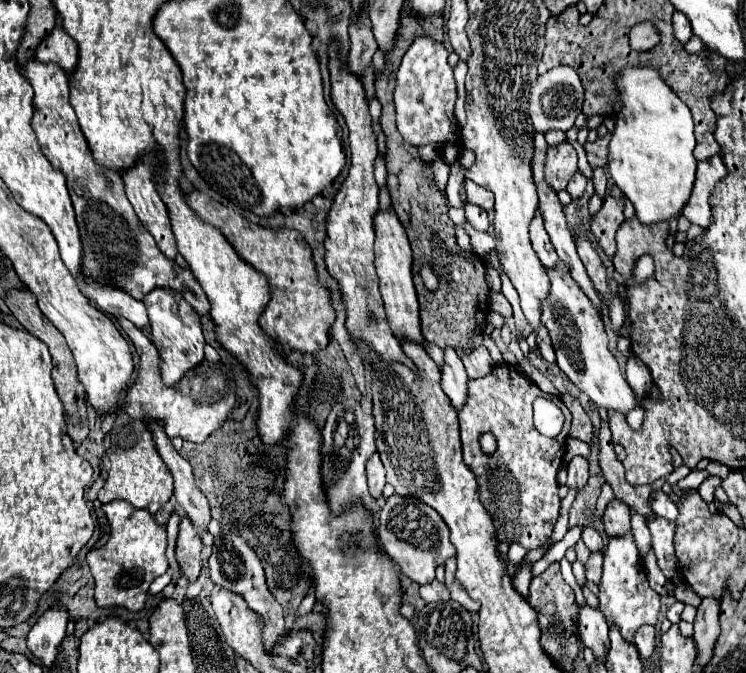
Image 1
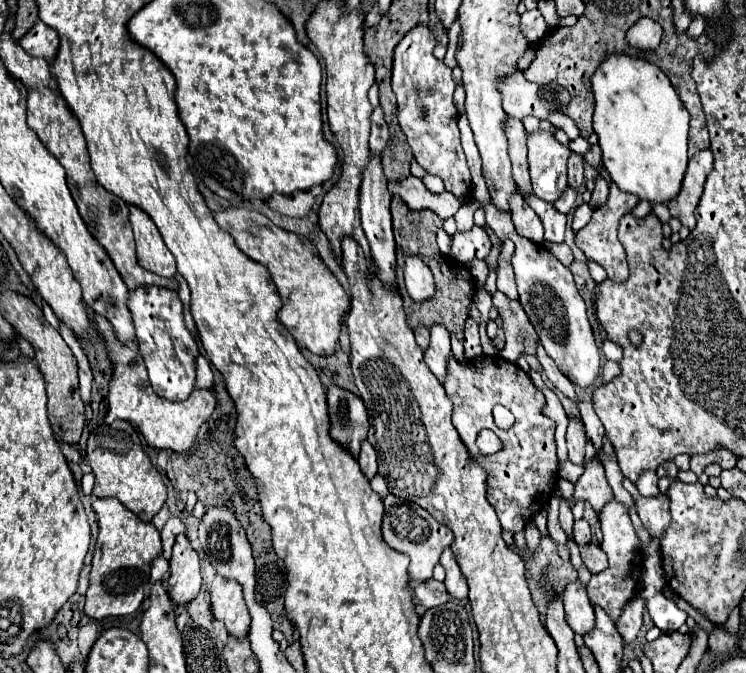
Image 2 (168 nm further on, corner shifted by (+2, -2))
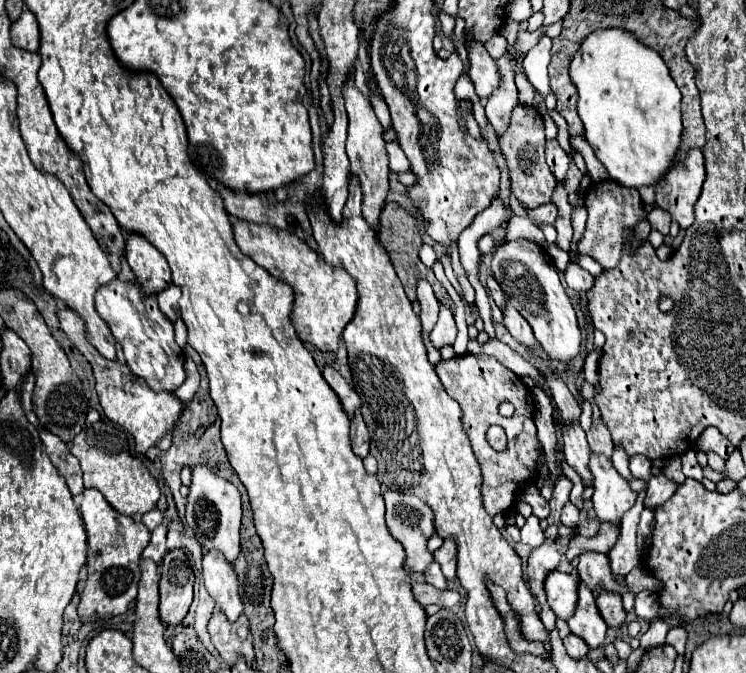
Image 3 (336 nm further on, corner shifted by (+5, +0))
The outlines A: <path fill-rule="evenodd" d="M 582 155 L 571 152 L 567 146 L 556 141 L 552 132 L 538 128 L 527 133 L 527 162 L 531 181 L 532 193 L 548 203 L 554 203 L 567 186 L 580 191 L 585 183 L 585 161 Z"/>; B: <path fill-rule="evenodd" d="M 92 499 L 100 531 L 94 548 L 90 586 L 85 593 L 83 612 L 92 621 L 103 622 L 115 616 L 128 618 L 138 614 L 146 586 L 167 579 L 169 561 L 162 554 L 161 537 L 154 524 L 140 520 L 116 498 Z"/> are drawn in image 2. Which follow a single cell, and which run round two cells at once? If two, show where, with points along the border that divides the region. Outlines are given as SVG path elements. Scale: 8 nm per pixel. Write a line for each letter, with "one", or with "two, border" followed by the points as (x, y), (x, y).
A: two, border (572, 153), (566, 162), (567, 185)
B: two, border (161, 553), (149, 564), (148, 581), (150, 583)

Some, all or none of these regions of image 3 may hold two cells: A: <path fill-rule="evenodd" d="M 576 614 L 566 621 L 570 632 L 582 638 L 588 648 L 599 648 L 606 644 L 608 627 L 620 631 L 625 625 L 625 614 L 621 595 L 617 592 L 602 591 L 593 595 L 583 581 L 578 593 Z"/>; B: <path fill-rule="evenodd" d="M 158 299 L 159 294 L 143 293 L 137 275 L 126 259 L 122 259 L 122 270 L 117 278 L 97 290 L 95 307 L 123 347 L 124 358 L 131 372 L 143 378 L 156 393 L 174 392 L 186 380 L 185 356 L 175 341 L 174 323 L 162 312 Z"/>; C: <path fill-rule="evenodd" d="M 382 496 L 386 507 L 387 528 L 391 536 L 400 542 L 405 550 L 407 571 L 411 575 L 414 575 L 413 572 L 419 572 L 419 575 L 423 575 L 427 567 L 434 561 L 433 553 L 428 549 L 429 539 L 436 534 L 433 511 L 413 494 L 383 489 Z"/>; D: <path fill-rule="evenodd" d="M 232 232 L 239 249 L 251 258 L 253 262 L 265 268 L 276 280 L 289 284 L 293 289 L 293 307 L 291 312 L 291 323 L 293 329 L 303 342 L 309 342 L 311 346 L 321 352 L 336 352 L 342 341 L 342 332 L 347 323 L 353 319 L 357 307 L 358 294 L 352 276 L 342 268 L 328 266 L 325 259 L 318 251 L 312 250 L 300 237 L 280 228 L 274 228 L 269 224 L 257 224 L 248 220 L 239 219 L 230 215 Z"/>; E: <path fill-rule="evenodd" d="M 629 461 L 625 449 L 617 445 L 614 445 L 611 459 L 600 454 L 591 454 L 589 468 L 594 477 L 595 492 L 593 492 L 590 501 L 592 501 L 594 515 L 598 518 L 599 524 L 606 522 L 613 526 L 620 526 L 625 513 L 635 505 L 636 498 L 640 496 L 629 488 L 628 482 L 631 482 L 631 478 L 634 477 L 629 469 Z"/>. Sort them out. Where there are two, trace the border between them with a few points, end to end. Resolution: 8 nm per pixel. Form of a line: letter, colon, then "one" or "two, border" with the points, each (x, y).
A: two, border (595, 596), (596, 608), (608, 626)
B: one
C: one
D: one
E: two, border (610, 459), (614, 469), (627, 483)

